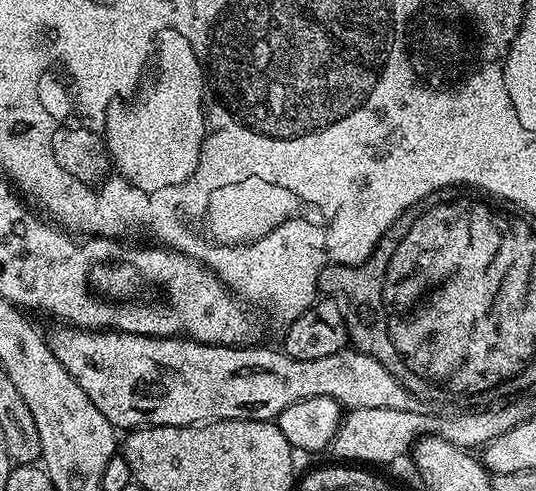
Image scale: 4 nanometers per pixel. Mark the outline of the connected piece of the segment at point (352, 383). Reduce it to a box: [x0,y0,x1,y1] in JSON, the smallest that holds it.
[47,324,418,432]

